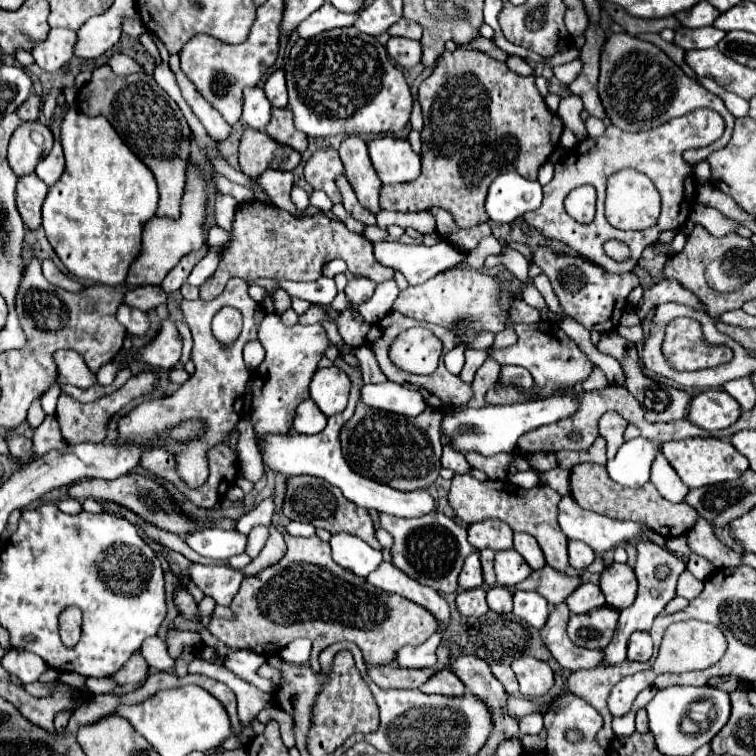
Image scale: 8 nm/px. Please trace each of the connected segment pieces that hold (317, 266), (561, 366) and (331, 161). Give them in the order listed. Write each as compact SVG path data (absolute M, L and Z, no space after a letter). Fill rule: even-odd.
M245 201L239 203L235 211L235 237L229 249L225 251L213 279L201 285L201 299L215 299L233 277L239 277L247 283L253 283L259 277L315 281L321 277L321 267L333 259L343 259L353 275L367 277L377 285L393 279L393 271L375 261L373 243L363 233L349 231L341 221L329 219L323 213L299 221L271 203Z
M539 321L539 323L519 323L515 325L517 337L519 341L511 347L505 349L487 349L487 353L491 353L499 365L521 365L525 369L531 371L537 391L535 395L539 395L541 399L551 395L555 389L561 387L573 387L575 383L587 379L587 375L593 369L593 363L587 359L587 355L561 331L561 327L557 325L557 321Z
M319 149L305 164L305 179L313 189L323 189L333 203L341 203L335 177L343 173L343 163L335 149Z

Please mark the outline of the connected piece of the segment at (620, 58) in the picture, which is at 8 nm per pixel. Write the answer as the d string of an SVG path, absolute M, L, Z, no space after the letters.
M613 33L603 45L599 97L611 123L627 133L643 131L643 125L661 125L667 119L687 115L693 109L707 107L719 111L719 115L725 119L725 133L709 147L685 151L683 159L690 165L707 160L712 152L725 147L731 139L735 117L727 111L723 99L703 89L695 79L687 77L659 47L627 33Z

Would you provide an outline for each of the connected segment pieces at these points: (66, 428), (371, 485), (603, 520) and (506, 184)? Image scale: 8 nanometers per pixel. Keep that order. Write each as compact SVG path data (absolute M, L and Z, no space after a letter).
M145 371L145 373L139 373L139 375L131 377L121 389L113 391L111 395L103 395L101 399L97 399L93 403L79 403L73 397L59 395L59 401L57 401L57 421L61 425L63 439L72 445L88 440L92 442L103 441L105 439L105 425L111 419L111 415L117 413L121 407L125 407L131 399L135 399L135 397L151 391L153 385L155 385L155 375Z
M351 383L349 405L345 407L345 411L329 417L327 427L317 435L267 435L267 437L263 437L263 441L259 441L259 451L263 453L265 469L271 469L275 473L285 473L285 475L313 475L313 477L325 479L331 485L339 487L341 493L355 505L365 507L365 509L383 511L383 513L389 513L395 517L423 517L427 513L437 511L435 499L431 497L431 493L427 489L415 489L415 491L407 491L407 493L395 491L393 487L385 487L383 483L361 477L349 469L349 465L341 453L339 431L341 431L343 423L349 421L351 415L355 413L357 401L361 397L359 391L361 391L361 387L357 383Z
M565 495L559 503L559 527L569 541L577 539L587 543L597 555L603 555L605 551L633 537L645 537L639 523L617 521L581 509L571 495Z
M507 171L491 183L485 211L495 223L513 223L517 217L535 211L541 205L541 197L541 185L537 181Z

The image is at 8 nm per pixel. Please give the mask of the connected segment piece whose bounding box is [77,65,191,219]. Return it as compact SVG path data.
M107 65L93 69L93 79L77 93L77 107L95 117L103 115L125 141L125 145L153 171L159 187L159 217L179 219L183 191L187 183L187 163L191 155L191 129L177 103L163 91L151 75L119 77Z

